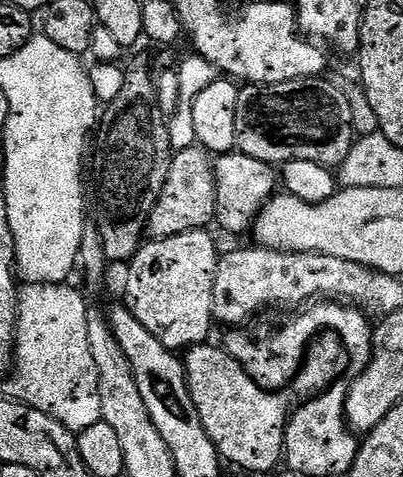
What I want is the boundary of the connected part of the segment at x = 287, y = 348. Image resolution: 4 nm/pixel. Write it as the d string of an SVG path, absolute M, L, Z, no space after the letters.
M333 299L323 300L321 303L314 303L309 306L298 318L294 325L286 325L282 329L279 337L274 337L271 341L253 341L246 331L230 331L224 342L224 348L240 367L250 376L261 389L278 391L287 384L288 375L293 374L300 364L300 349L298 353L298 341L309 343L323 331L333 331L341 337L348 347L354 345L369 346L372 341L372 321L361 309L354 308L353 305L339 303Z

